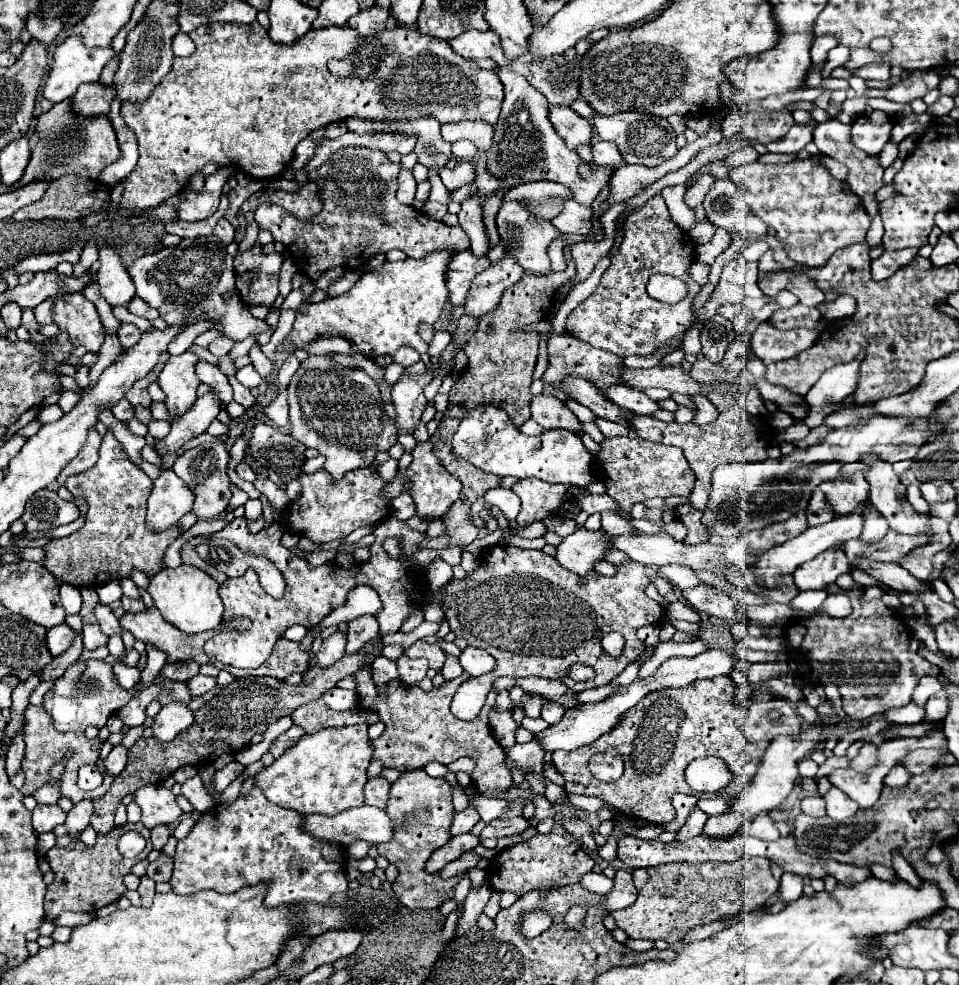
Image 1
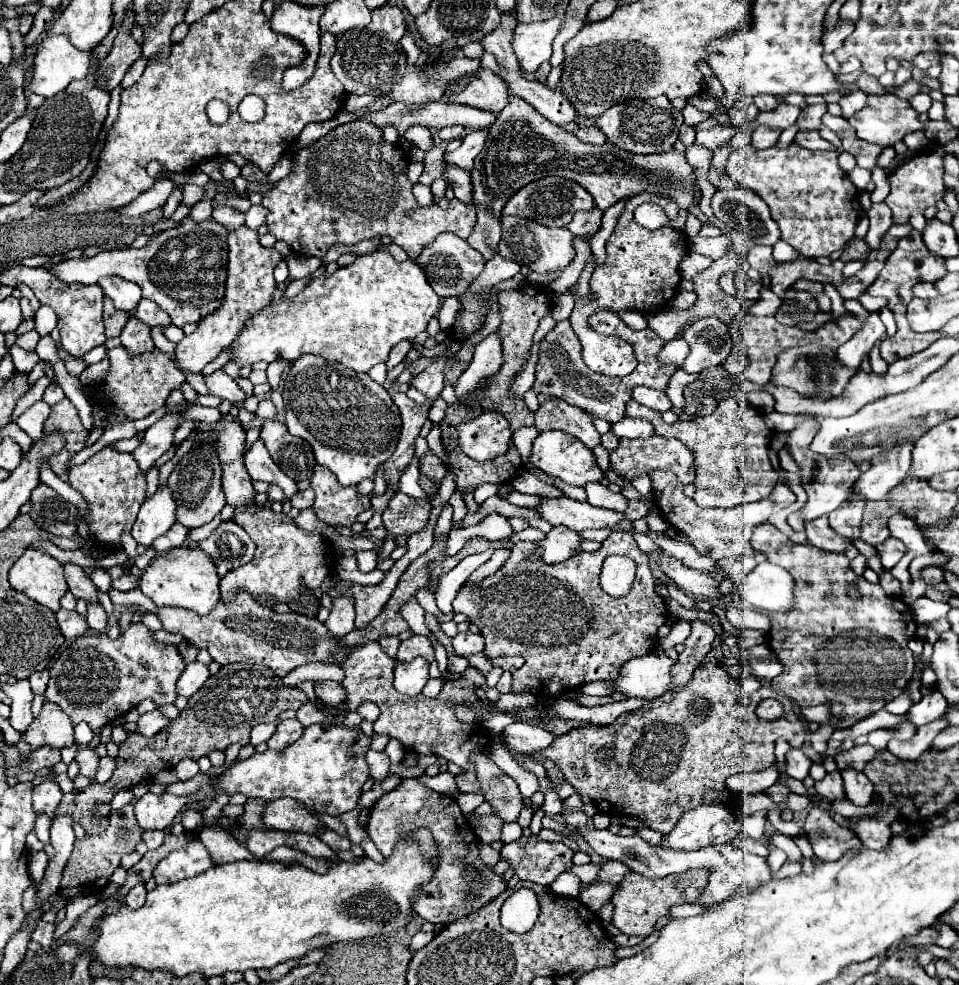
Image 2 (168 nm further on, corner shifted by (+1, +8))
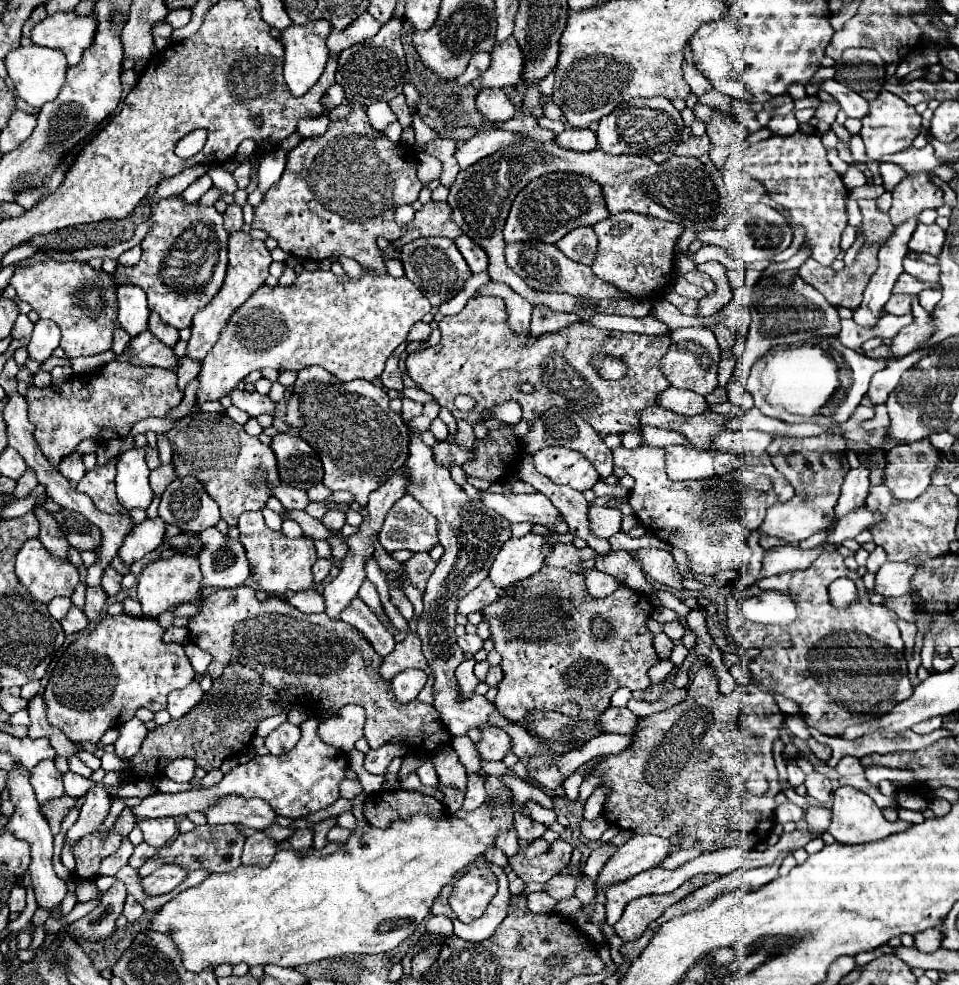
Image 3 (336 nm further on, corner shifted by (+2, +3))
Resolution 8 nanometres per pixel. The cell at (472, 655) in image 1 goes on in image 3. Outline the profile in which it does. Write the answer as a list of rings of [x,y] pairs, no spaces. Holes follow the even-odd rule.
[[[463,635],[457,639],[457,643],[465,653],[477,653],[483,647],[483,639],[479,635]]]

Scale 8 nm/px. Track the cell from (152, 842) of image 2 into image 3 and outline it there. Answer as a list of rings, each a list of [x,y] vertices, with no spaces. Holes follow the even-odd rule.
[[[141,843],[141,845],[137,845],[135,847],[135,851],[133,851],[133,855],[131,855],[131,859],[129,859],[129,867],[133,867],[133,869],[139,869],[149,857],[153,857],[157,853],[157,849],[155,847],[151,847],[151,845],[147,845],[147,843]]]

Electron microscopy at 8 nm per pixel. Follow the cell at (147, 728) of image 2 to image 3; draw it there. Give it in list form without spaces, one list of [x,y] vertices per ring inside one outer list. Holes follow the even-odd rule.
[[[133,717],[131,721],[127,721],[127,723],[119,729],[119,739],[115,741],[115,755],[117,755],[119,759],[129,759],[129,757],[133,757],[133,755],[139,751],[139,747],[141,747],[141,743],[143,743],[143,737],[145,737],[145,735],[147,735],[145,723]]]

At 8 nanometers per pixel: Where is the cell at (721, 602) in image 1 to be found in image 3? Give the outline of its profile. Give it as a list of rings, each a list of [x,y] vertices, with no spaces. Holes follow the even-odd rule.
[[[639,549],[635,551],[635,559],[639,561],[643,573],[667,587],[683,589],[683,577],[675,569],[673,555],[665,549]]]

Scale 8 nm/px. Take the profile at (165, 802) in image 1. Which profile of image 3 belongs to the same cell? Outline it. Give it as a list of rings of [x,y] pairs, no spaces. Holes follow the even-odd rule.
[[[163,817],[163,819],[143,819],[137,823],[145,835],[145,843],[151,845],[151,847],[163,847],[167,845],[175,831],[177,831],[177,825],[175,825],[175,819],[173,817]]]

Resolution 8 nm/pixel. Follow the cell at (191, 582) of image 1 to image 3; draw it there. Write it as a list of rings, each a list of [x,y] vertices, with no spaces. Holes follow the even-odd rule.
[[[173,555],[167,559],[157,559],[143,569],[143,573],[137,579],[137,597],[139,597],[139,601],[143,605],[143,613],[147,617],[159,617],[171,605],[199,603],[201,601],[199,587],[201,587],[199,559],[187,557],[187,555]]]

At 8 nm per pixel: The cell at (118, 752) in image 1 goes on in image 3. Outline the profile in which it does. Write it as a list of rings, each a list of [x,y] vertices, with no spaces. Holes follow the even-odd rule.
[[[95,783],[95,787],[85,797],[77,823],[67,831],[67,837],[65,837],[67,845],[73,847],[81,837],[95,833],[99,829],[99,825],[105,821],[105,817],[109,813],[109,805],[111,805],[111,801],[109,801],[109,795],[107,795],[103,783]]]

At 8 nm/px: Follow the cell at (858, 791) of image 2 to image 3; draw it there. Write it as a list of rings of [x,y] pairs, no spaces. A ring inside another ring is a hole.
[[[839,787],[833,795],[833,819],[829,825],[829,833],[839,841],[839,843],[869,843],[869,841],[877,841],[877,839],[885,839],[891,833],[899,833],[907,830],[909,823],[898,819],[895,822],[889,822],[881,809],[873,803],[873,799],[869,795],[865,795],[863,791],[857,791],[853,787]]]

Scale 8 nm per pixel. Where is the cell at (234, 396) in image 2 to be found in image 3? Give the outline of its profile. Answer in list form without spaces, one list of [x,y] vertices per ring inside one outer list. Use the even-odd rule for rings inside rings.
[[[235,389],[233,393],[229,393],[229,397],[233,399],[233,405],[235,405],[235,407],[243,409],[243,411],[249,413],[251,417],[259,417],[259,415],[263,415],[263,413],[273,415],[273,413],[275,413],[275,407],[277,407],[267,395],[259,395],[257,391],[247,393],[247,391]]]

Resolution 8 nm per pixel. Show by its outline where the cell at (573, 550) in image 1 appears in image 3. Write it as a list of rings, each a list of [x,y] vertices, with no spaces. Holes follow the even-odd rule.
[[[527,533],[525,537],[511,537],[495,557],[489,573],[491,583],[501,589],[535,575],[543,567],[549,551],[551,545],[545,543],[543,535]]]

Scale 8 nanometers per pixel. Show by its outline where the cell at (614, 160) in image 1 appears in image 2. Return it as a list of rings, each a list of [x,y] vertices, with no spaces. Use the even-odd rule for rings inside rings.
[[[592,126],[592,128],[580,128],[576,132],[576,136],[578,136],[580,142],[584,142],[584,144],[596,144],[596,146],[600,146],[600,144],[604,144],[608,140],[596,126]]]

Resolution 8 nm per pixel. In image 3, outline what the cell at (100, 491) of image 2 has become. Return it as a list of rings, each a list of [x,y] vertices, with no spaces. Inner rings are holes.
[[[97,465],[93,471],[87,471],[85,477],[79,481],[77,491],[89,495],[99,511],[105,513],[123,511],[123,507],[115,497],[115,465],[103,467]]]

